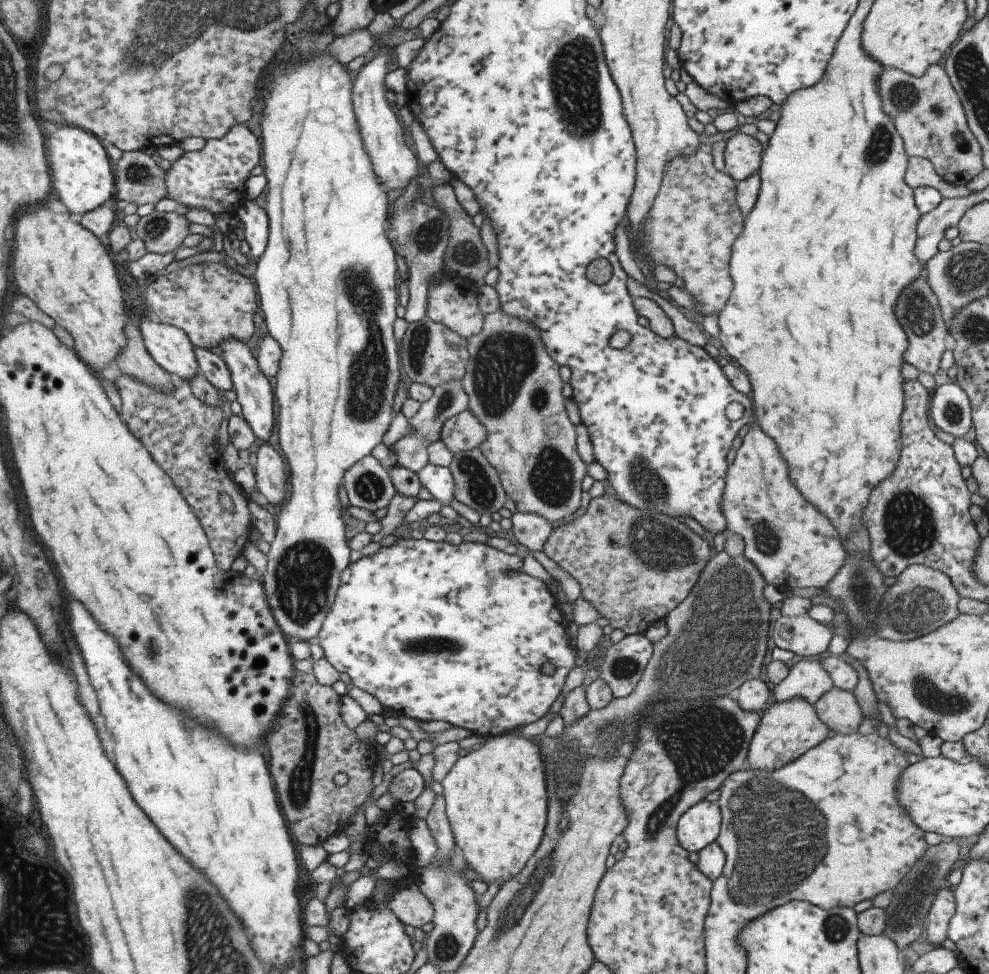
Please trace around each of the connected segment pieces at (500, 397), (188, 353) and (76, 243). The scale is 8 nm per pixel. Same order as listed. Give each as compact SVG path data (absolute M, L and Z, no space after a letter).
M495 311L483 317L481 330L475 333L475 336L470 336L467 340L466 349L469 358L466 362L466 370L460 380L460 385L462 391L467 395L467 410L477 418L486 432L486 439L479 443L478 449L485 457L485 460L495 469L507 498L513 501L518 513L534 514L543 517L550 523L557 522L559 518L573 514L579 506L580 482L586 474L586 464L577 455L577 450L575 449L575 426L567 419L565 408L563 407L564 396L561 390L563 382L559 379L557 373L559 366L554 360L551 360L550 356L547 356L541 344L538 331L532 323L525 323L501 311Z
M147 318L139 330L147 354L175 380L189 382L199 374L194 347L182 330Z
M37 208L27 212L15 222L15 250L11 262L11 276L17 290L29 296L41 312L50 316L55 324L69 333L73 340L73 351L97 377L102 377L107 368L117 360L126 345L124 327L129 318L123 310L121 288L117 283L115 268L109 250L79 223L72 222L65 214L51 212L49 208Z

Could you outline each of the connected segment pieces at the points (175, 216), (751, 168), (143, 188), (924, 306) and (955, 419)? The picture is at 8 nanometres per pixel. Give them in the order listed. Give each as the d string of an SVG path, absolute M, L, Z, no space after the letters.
M153 210L139 217L132 228L133 237L143 242L147 253L165 254L182 247L189 223L182 214Z
M734 133L725 141L723 158L724 172L735 183L757 171L762 157L762 146L750 135Z
M123 151L114 172L113 200L155 204L166 194L164 171L143 151Z
M923 276L915 279L897 298L895 302L895 318L899 320L899 326L907 334L907 350L903 354L905 362L917 368L918 372L933 374L939 368L939 359L943 351L949 346L948 332L945 328L936 298L933 296L929 285Z
M944 381L930 393L931 422L939 430L951 434L955 439L961 439L963 434L972 427L970 404L963 389L955 382Z

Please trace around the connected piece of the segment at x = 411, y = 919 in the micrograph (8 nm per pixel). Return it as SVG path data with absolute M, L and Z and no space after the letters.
M415 883L395 889L386 902L386 907L399 922L409 924L413 928L427 924L432 917L431 903L421 894Z

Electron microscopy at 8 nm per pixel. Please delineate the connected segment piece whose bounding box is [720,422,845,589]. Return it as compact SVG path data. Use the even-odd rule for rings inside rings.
M755 422L748 424L747 433L741 439L731 466L726 467L720 511L726 522L725 532L743 539L742 554L755 565L765 584L781 589L823 588L842 567L845 550L834 526L795 490L795 486L787 478L785 462L777 454L775 442L769 440L769 436L765 436Z

